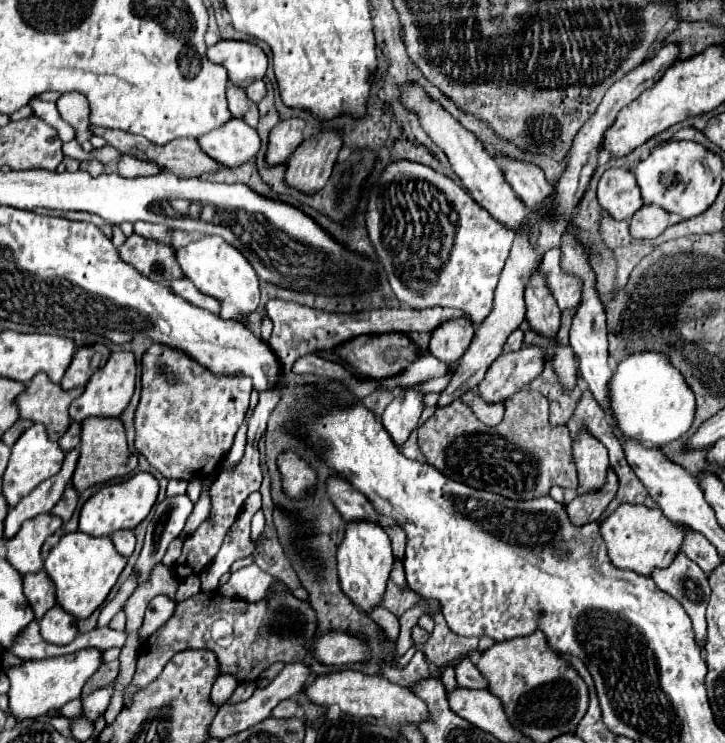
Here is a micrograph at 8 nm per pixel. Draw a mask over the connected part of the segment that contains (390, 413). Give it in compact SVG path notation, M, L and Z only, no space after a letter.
M405 390L401 396L395 396L395 400L385 408L381 416L383 428L389 432L391 440L397 446L403 446L409 438L409 434L417 428L419 416L423 412L423 394L417 390Z

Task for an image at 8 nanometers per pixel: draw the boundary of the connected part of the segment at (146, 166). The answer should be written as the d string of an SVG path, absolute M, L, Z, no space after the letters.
M121 156L119 164L117 164L117 172L119 172L119 176L125 176L125 178L137 178L137 176L157 174L157 172L161 172L161 168L157 164L135 160L133 156Z

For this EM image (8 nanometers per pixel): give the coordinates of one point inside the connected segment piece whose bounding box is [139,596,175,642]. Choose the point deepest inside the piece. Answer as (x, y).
(160, 609)

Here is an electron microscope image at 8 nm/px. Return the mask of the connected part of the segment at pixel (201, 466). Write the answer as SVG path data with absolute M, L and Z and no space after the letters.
M153 344L143 356L143 390L135 412L135 448L165 478L205 480L215 474L249 410L251 380L243 374L219 376L165 344Z

